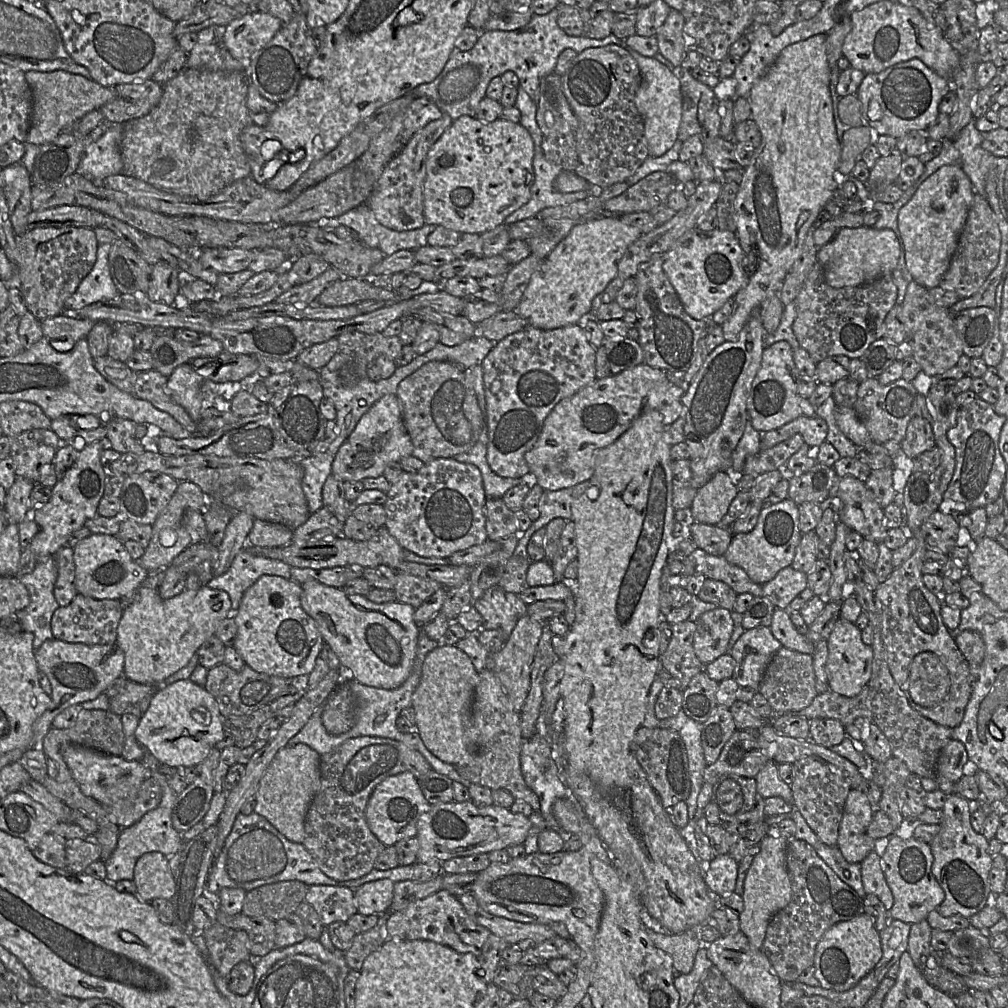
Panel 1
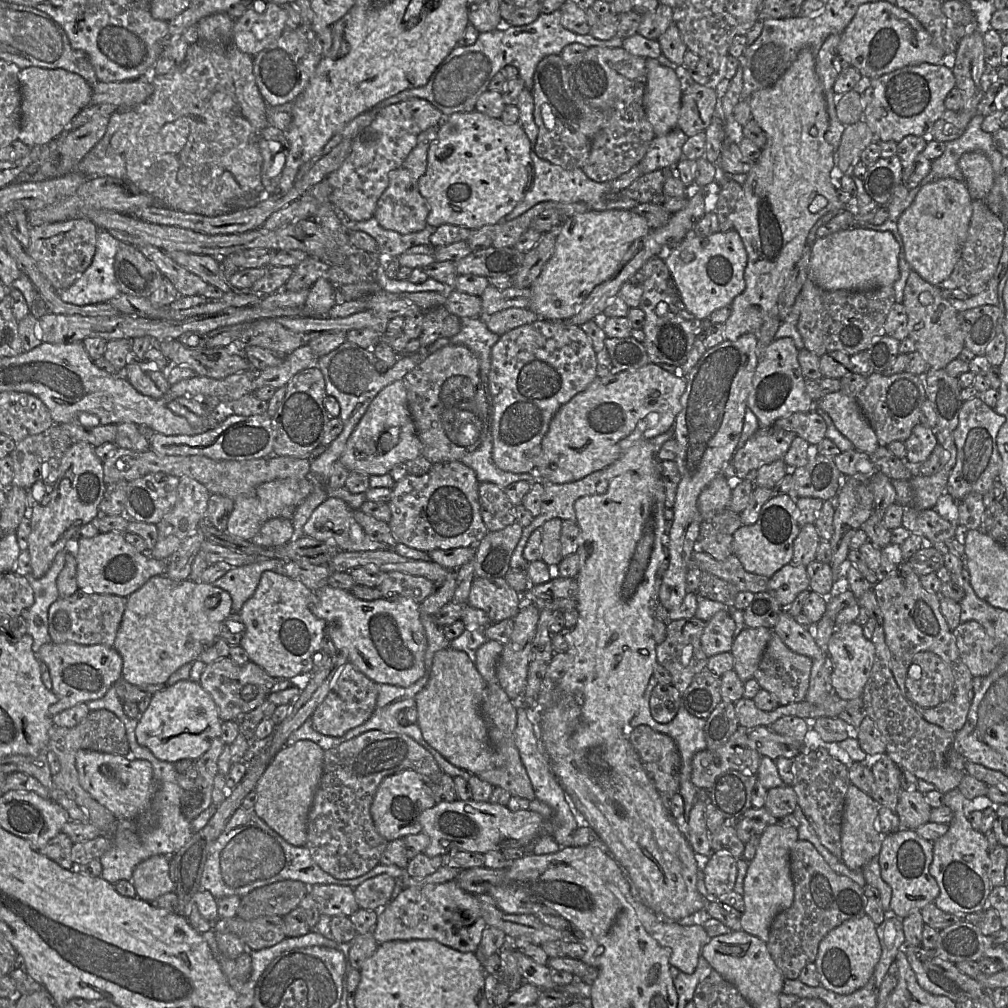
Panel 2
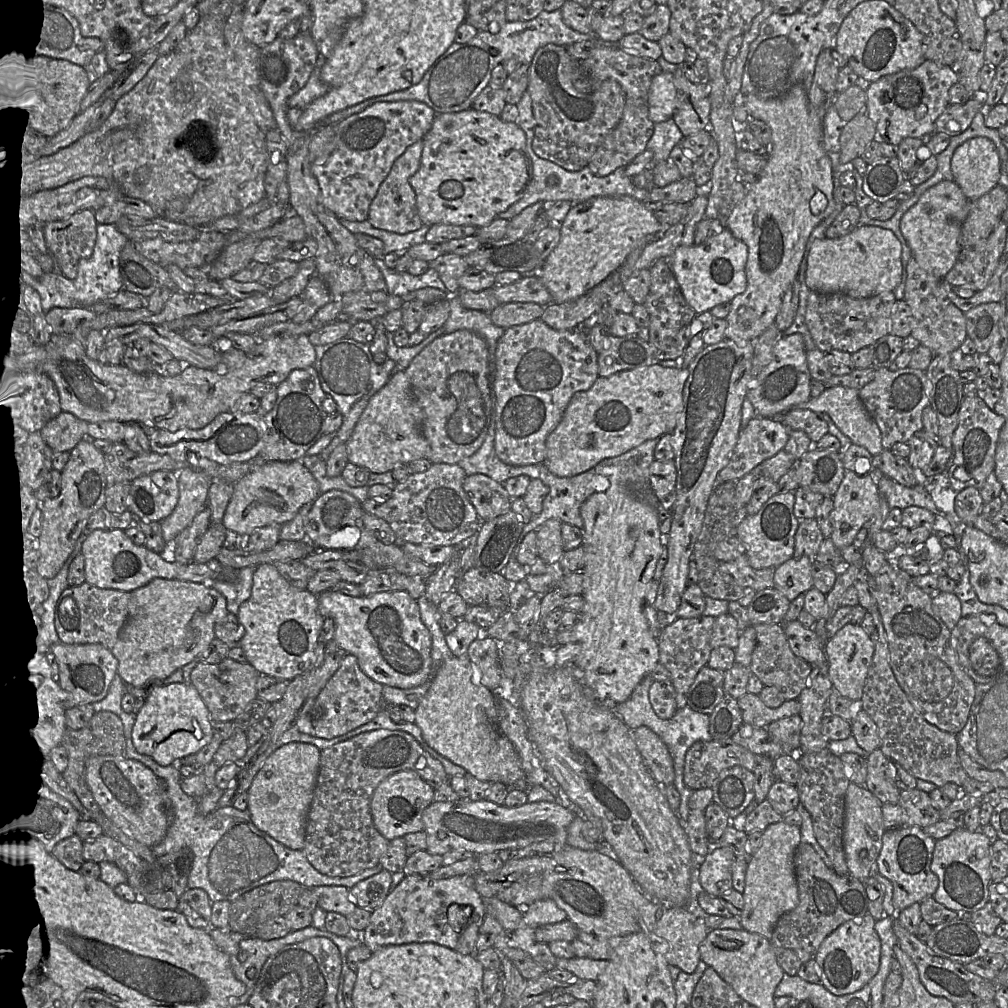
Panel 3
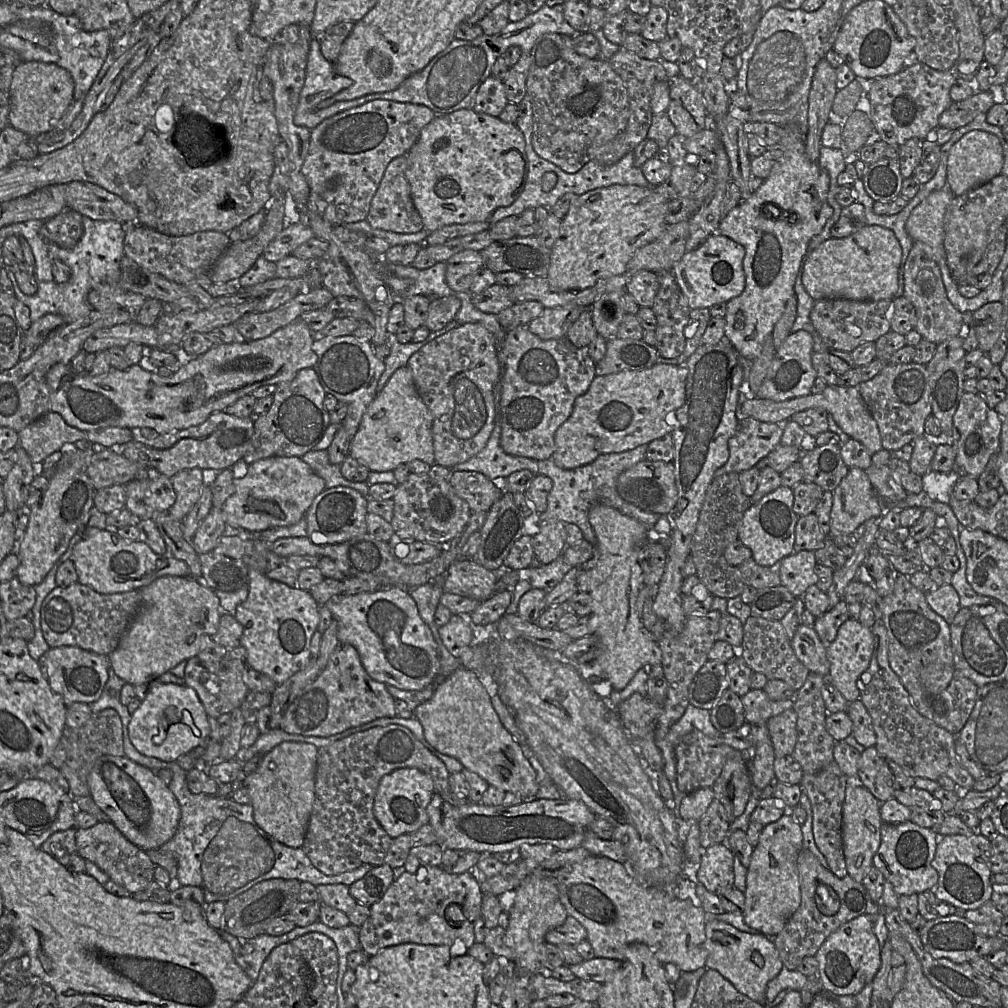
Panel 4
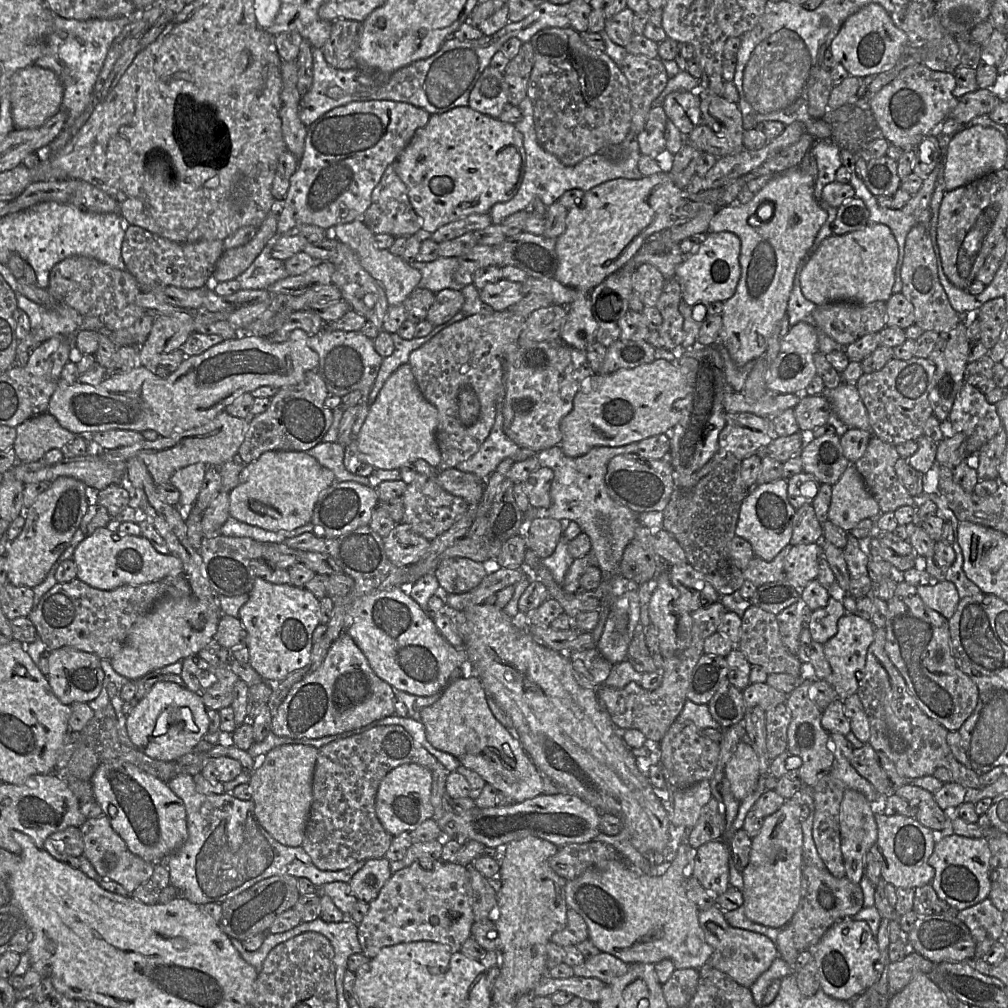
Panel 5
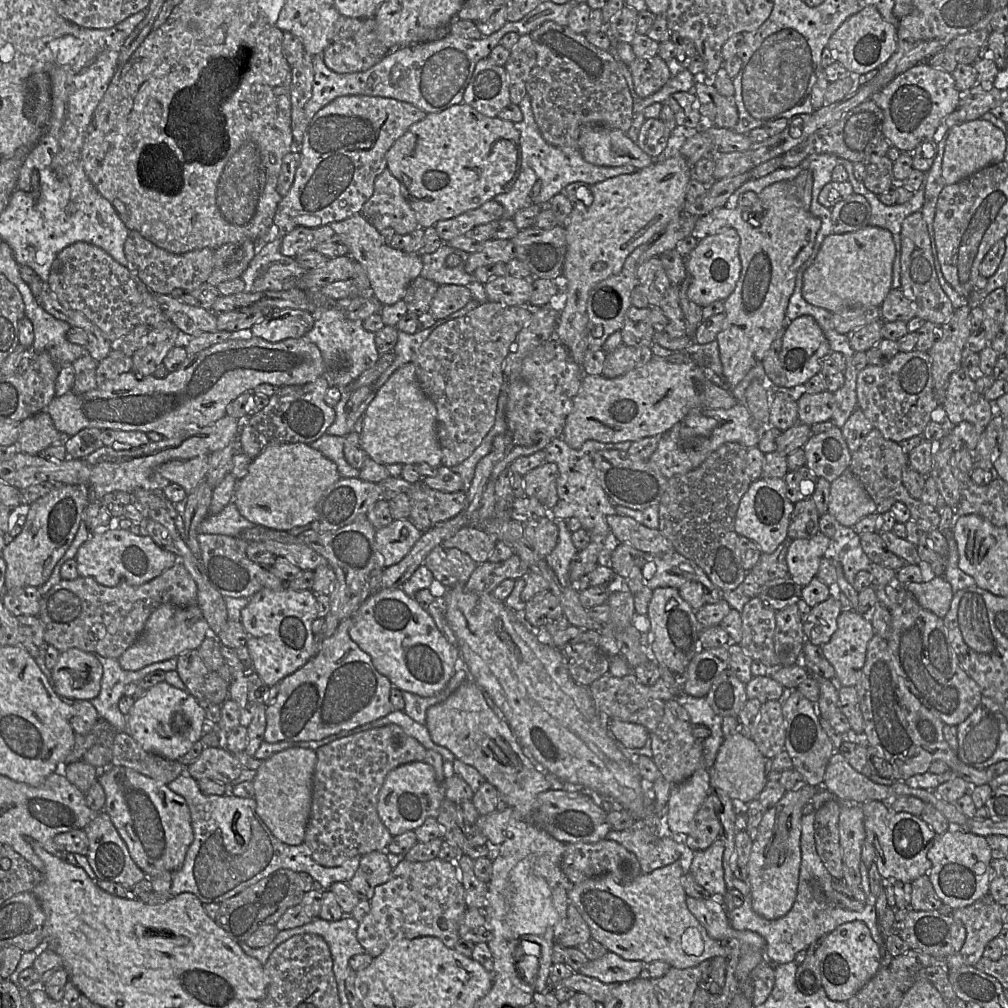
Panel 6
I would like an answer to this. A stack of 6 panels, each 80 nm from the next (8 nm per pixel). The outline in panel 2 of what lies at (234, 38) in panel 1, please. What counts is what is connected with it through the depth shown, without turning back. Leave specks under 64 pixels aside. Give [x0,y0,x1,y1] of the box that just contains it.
[232,3,287,57]

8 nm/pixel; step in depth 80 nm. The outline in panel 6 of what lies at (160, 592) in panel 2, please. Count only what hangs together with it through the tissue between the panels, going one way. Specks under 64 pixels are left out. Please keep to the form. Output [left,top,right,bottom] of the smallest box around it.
[117,603,212,671]

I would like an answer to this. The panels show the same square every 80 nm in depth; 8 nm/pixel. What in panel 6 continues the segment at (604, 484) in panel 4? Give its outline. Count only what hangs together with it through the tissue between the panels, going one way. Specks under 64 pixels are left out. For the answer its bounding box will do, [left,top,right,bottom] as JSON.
[544,437,620,567]

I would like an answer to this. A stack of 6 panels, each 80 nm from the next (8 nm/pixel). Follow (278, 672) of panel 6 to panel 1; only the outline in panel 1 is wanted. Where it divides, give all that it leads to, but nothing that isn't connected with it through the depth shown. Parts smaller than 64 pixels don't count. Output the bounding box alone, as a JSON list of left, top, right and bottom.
[233,575,324,678]

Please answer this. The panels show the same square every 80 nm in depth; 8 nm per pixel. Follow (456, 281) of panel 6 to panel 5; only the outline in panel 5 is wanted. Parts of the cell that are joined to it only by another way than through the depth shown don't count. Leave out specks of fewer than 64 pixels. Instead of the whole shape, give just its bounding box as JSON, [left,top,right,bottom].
[409,256,465,294]

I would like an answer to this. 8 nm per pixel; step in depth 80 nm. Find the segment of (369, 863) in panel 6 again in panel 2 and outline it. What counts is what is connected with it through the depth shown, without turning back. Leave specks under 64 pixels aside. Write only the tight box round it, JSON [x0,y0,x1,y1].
[354,874,396,911]

